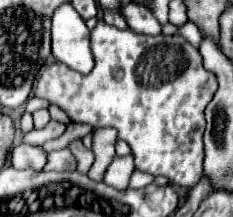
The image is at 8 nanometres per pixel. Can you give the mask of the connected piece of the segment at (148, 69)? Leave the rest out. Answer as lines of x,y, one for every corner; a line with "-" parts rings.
99,21
91,31
91,53
95,67
87,75
71,71
59,61
45,65
35,81
33,97
55,103
75,123
87,123
93,129
115,127
119,131
119,139
125,139
131,145
135,169
155,177
165,175
169,181
175,181
175,185
191,189
203,177
203,113
217,91
217,77
203,67
199,51
181,35
149,37
133,33
131,29
121,31
105,21

